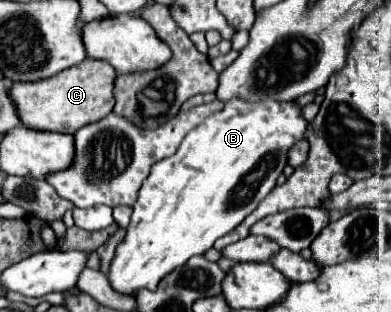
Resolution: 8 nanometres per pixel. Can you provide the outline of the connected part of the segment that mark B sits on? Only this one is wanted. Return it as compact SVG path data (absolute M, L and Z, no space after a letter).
M234 98L234 102L228 102L222 112L210 114L210 118L206 118L206 122L202 122L200 126L196 126L194 132L190 132L190 134L182 140L182 144L180 144L180 148L178 148L176 154L172 154L170 158L160 160L160 162L156 162L156 164L152 166L152 172L150 172L150 176L146 178L146 182L142 184L140 194L138 194L138 200L134 202L134 212L132 212L130 224L128 224L128 228L126 228L126 236L124 236L124 240L118 244L118 248L116 248L116 252L114 252L114 258L112 258L112 262L110 262L110 268L108 268L108 272L106 272L106 278L108 278L110 286L112 286L116 292L124 294L124 296L134 296L134 294L136 294L138 290L142 290L142 288L156 290L156 286L160 284L160 280L162 280L166 274L170 274L170 272L176 270L178 266L184 266L192 256L204 256L204 254L214 246L214 242L216 242L218 238L222 238L224 234L230 234L236 226L240 226L242 220L270 194L270 190L276 186L276 178L282 174L282 168L284 168L284 164L286 164L286 154L288 154L290 146L292 146L294 142L298 142L300 138L304 138L306 126L308 126L308 122L302 118L300 108L294 106L292 102L254 102L254 104L252 104L252 102L238 102L238 100Z

